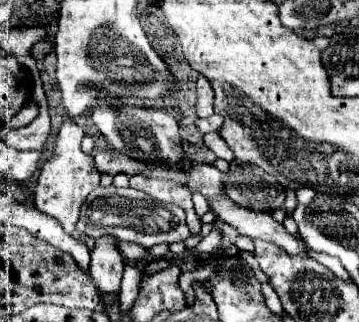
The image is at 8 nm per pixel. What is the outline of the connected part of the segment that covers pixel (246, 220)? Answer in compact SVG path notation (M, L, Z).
M229 198L211 200L209 206L223 222L233 226L243 236L269 240L291 256L307 254L309 250L309 246L305 246L305 240L301 240L301 234L289 234L285 226L279 224L269 212L249 212L247 208L233 204Z

